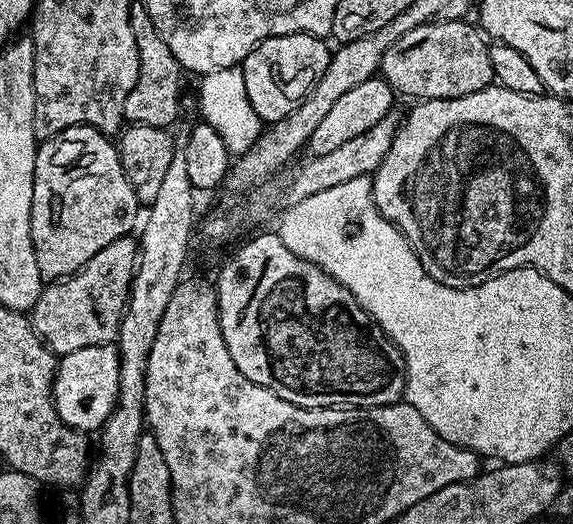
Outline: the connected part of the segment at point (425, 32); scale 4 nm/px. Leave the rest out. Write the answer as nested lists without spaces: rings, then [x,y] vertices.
[[[437,19],[407,31],[407,35],[395,39],[395,43],[391,43],[389,50],[383,55],[380,76],[400,96],[402,93],[405,97],[417,97],[413,99],[421,101],[455,99],[463,95],[475,95],[475,91],[483,91],[488,85],[494,84],[489,45],[482,30],[476,24],[468,25],[467,22],[465,19]]]

